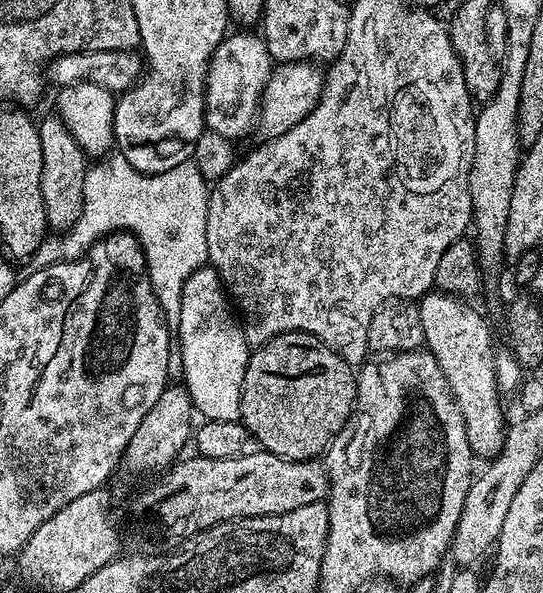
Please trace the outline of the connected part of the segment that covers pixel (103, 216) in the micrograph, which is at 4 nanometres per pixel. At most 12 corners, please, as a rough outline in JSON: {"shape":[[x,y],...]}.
{"shape":[[116,152],[83,180],[73,227],[30,271],[106,234],[141,242],[161,313],[206,265],[210,187],[190,160],[140,174]]}

